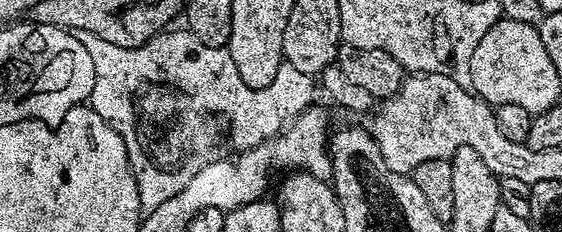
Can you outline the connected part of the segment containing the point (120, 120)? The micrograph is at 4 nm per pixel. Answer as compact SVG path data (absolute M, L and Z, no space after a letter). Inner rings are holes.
M80 30L76 33L78 41L84 46L84 50L88 50L88 54L92 54L94 85L88 101L89 107L94 108L96 114L100 114L100 118L104 118L104 122L108 122L114 127L116 134L120 134L120 138L124 138L124 146L130 155L130 168L134 171L143 213L156 210L156 206L160 206L169 196L181 190L184 176L174 171L181 166L182 160L194 160L197 156L207 155L206 157L209 157L218 152L218 147L214 145L214 52L210 52L212 46L204 46L204 42L197 40L188 30L170 31L163 30L135 48L125 48L112 42L104 42L104 38L96 38L96 34L88 34L88 30Z

